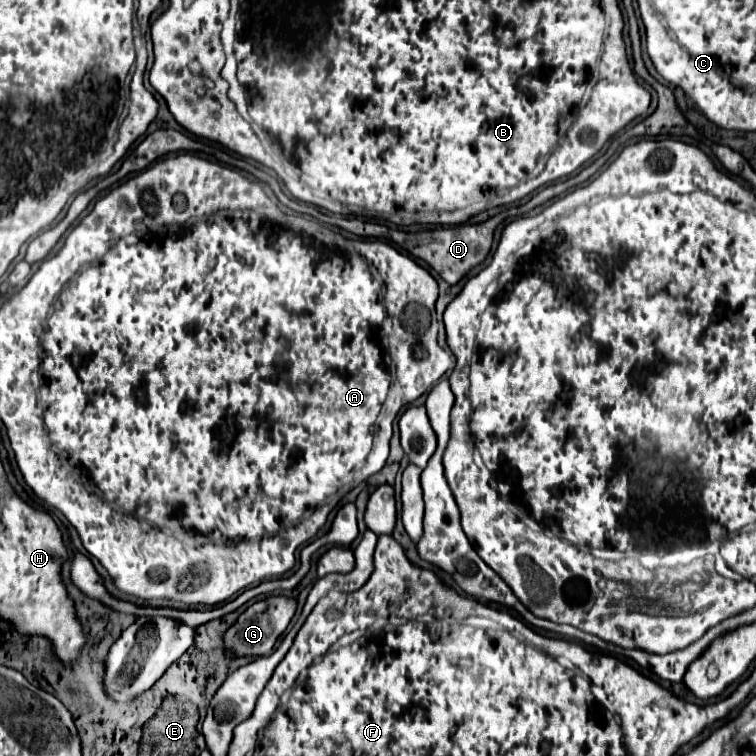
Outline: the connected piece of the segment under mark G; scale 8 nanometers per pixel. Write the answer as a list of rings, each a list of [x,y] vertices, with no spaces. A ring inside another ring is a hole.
[[[267,597],[267,599],[255,601],[253,605],[249,605],[223,635],[223,655],[225,655],[225,659],[269,655],[275,647],[275,641],[287,629],[291,617],[295,615],[295,609],[297,609],[295,599],[285,599],[285,597]]]

